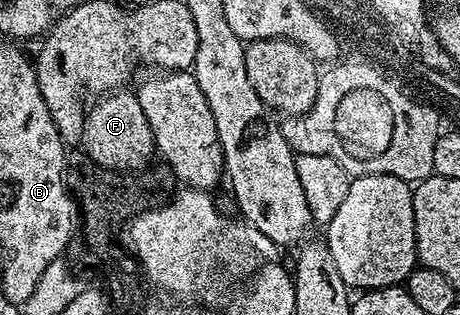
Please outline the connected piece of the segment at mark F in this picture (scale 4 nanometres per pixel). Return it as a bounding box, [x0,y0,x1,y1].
[82,89,154,173]

